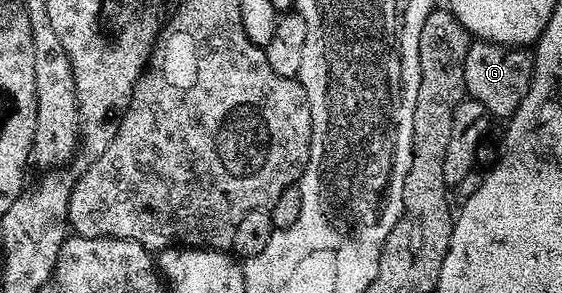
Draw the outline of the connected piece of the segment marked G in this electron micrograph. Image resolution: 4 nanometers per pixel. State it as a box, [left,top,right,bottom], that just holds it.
[463,40,533,118]

